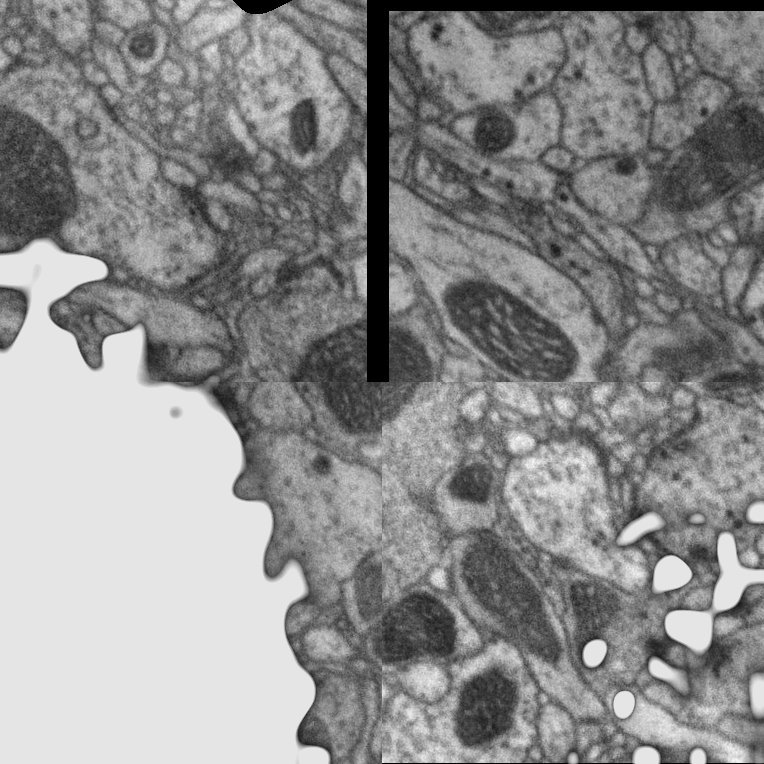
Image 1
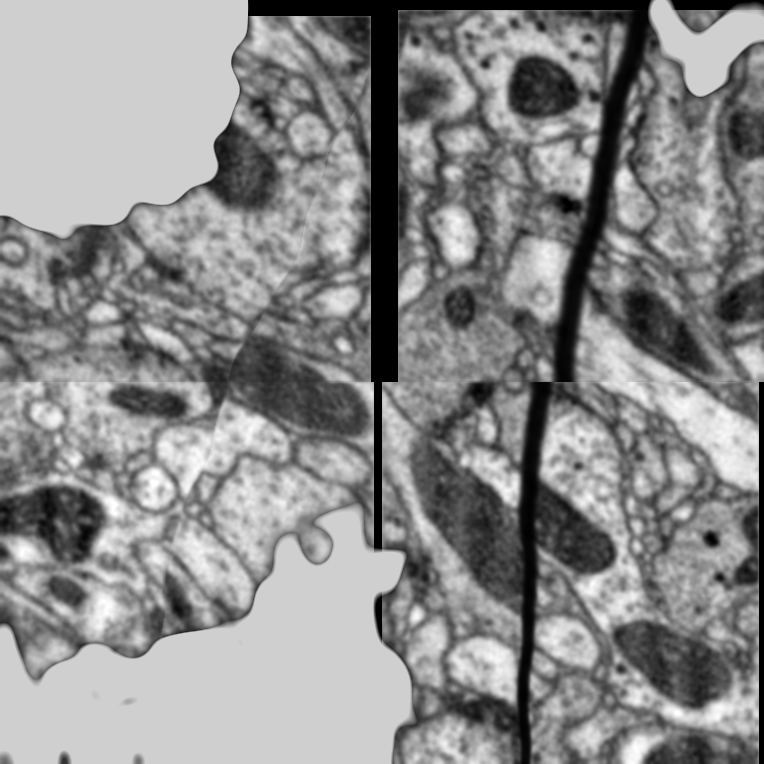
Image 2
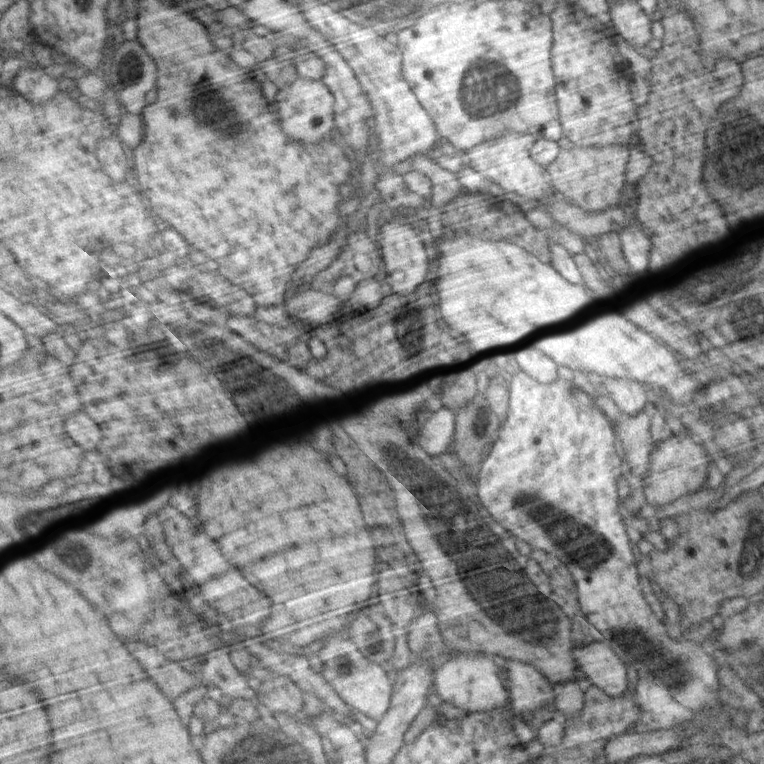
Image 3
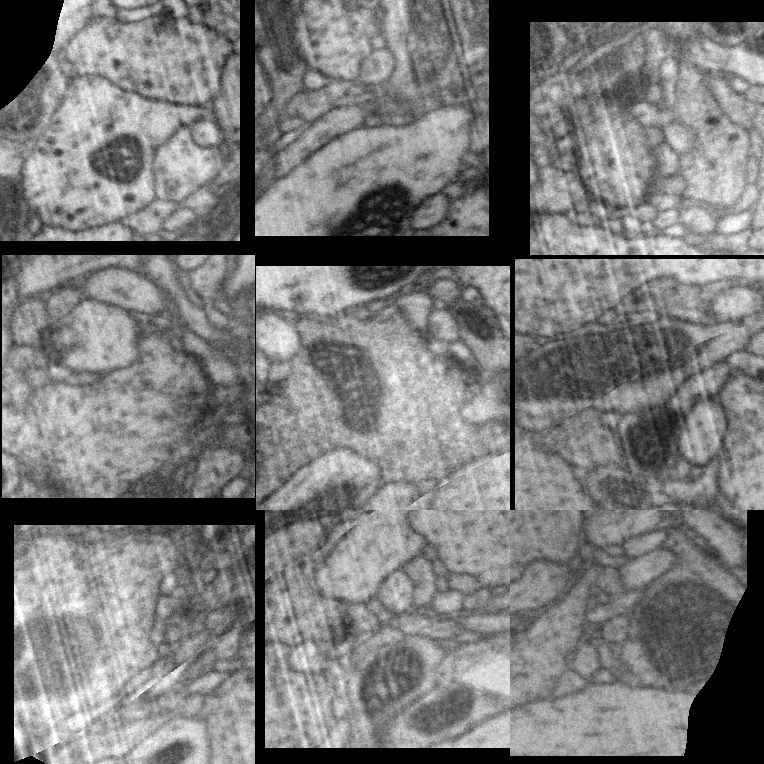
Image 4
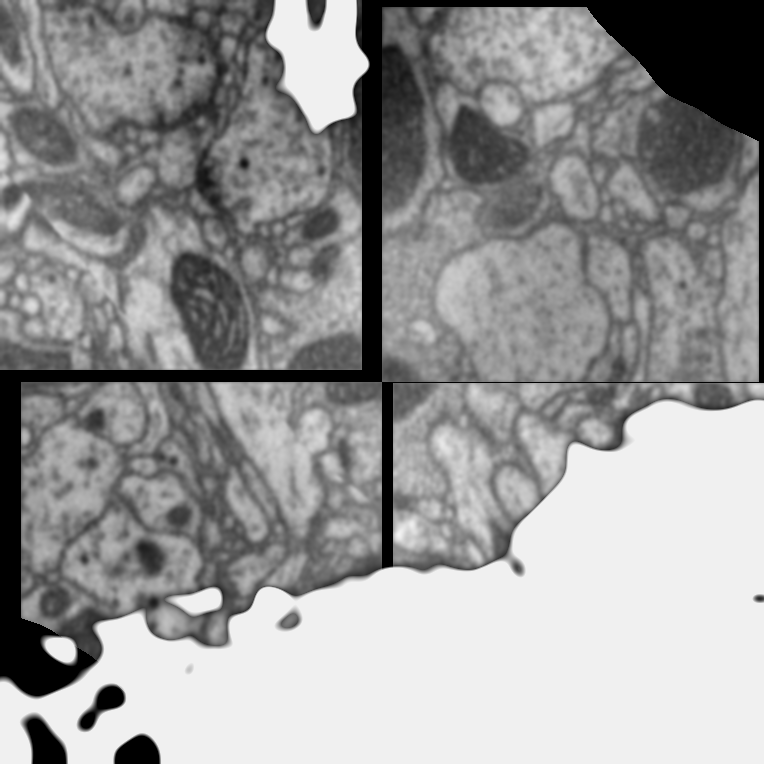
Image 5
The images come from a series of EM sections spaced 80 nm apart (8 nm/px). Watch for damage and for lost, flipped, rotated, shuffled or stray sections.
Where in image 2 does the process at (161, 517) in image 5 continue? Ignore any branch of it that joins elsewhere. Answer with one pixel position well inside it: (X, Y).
(565, 174)

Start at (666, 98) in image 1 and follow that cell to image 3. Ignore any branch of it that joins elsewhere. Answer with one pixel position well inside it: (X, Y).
(629, 19)

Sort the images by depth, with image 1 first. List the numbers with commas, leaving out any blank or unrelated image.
1, 5, 4, 3, 2

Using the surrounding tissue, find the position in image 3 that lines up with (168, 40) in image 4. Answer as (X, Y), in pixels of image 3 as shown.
(612, 85)

